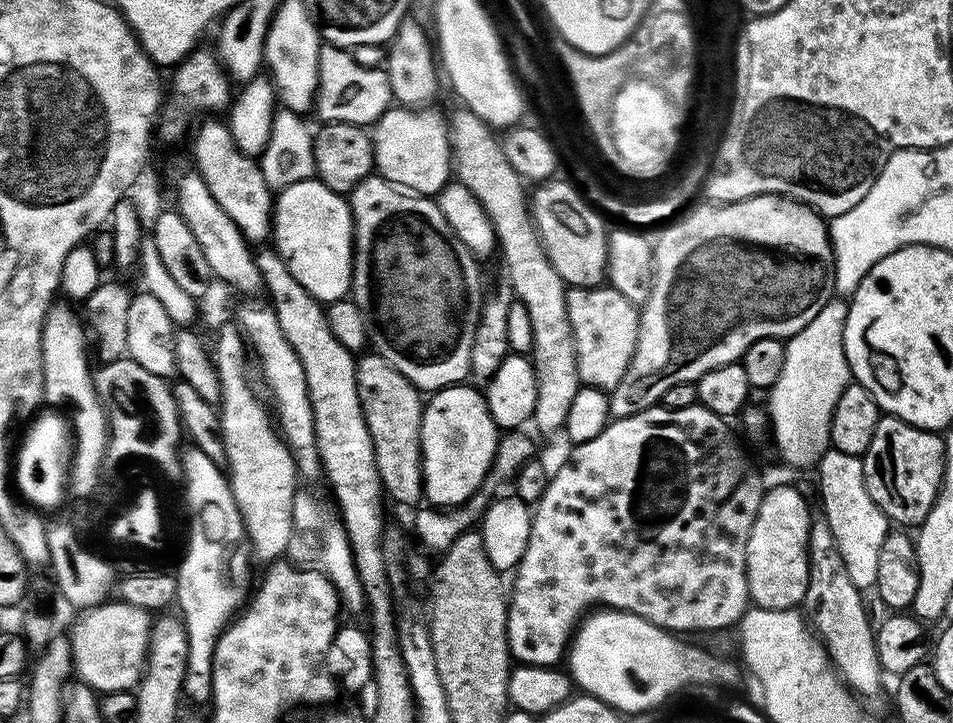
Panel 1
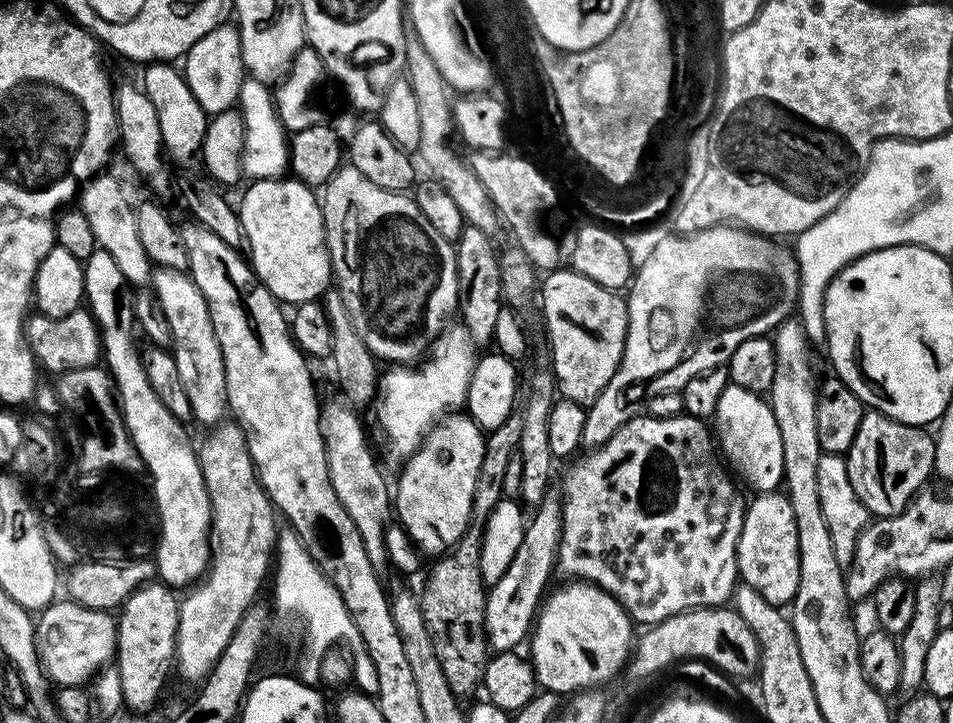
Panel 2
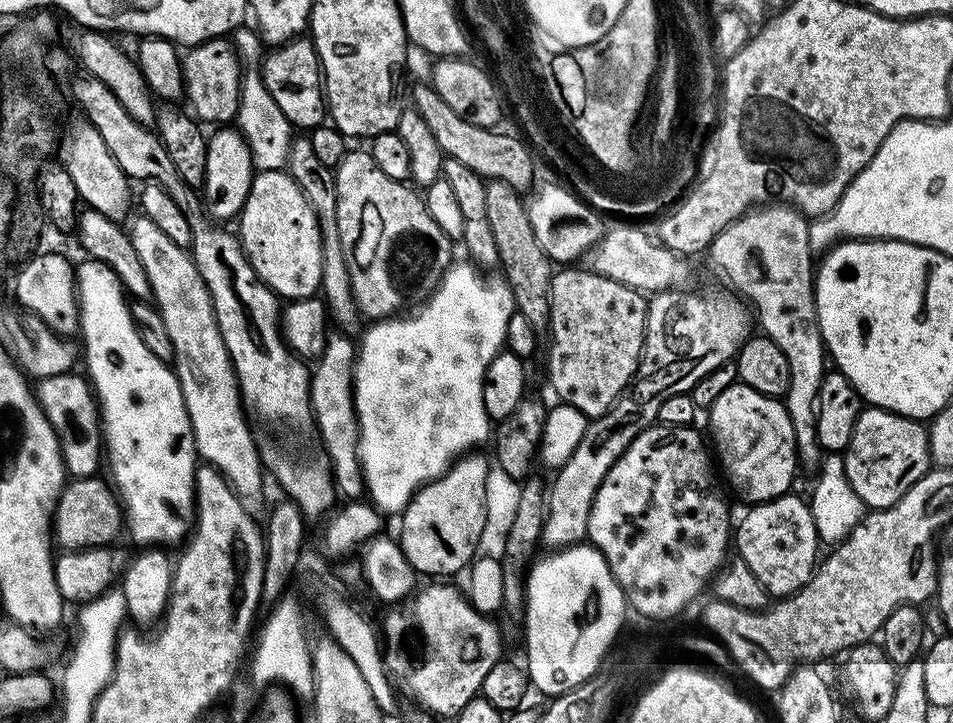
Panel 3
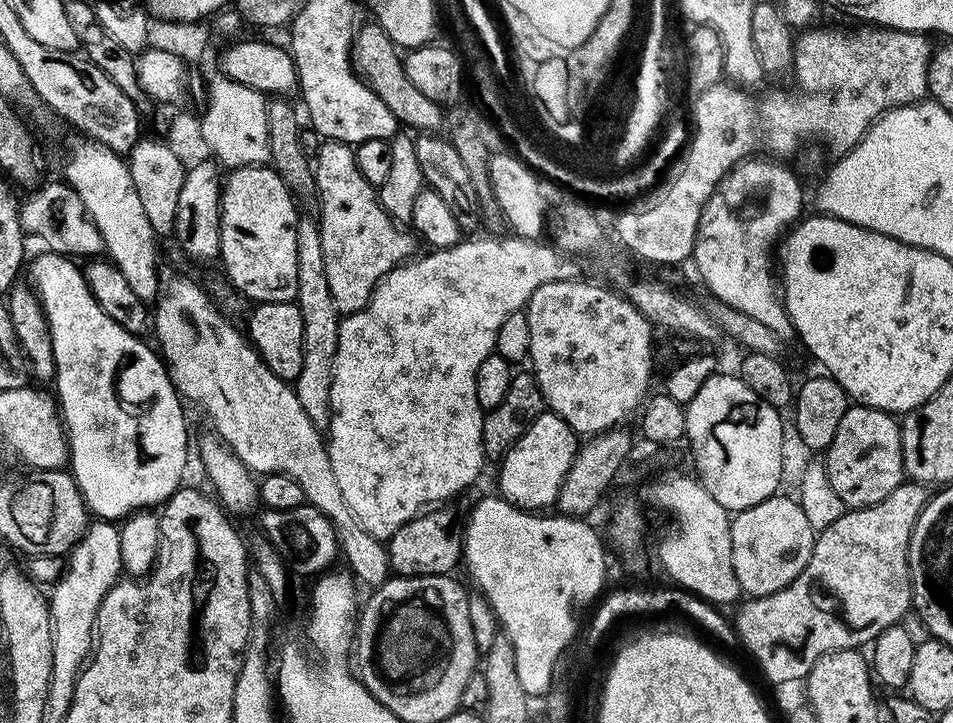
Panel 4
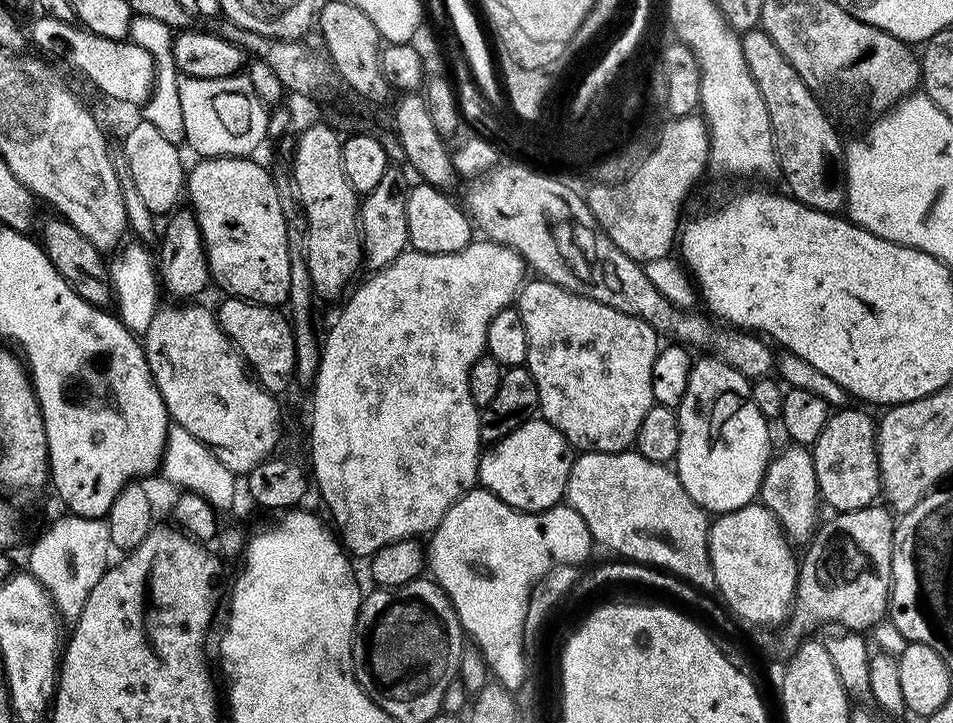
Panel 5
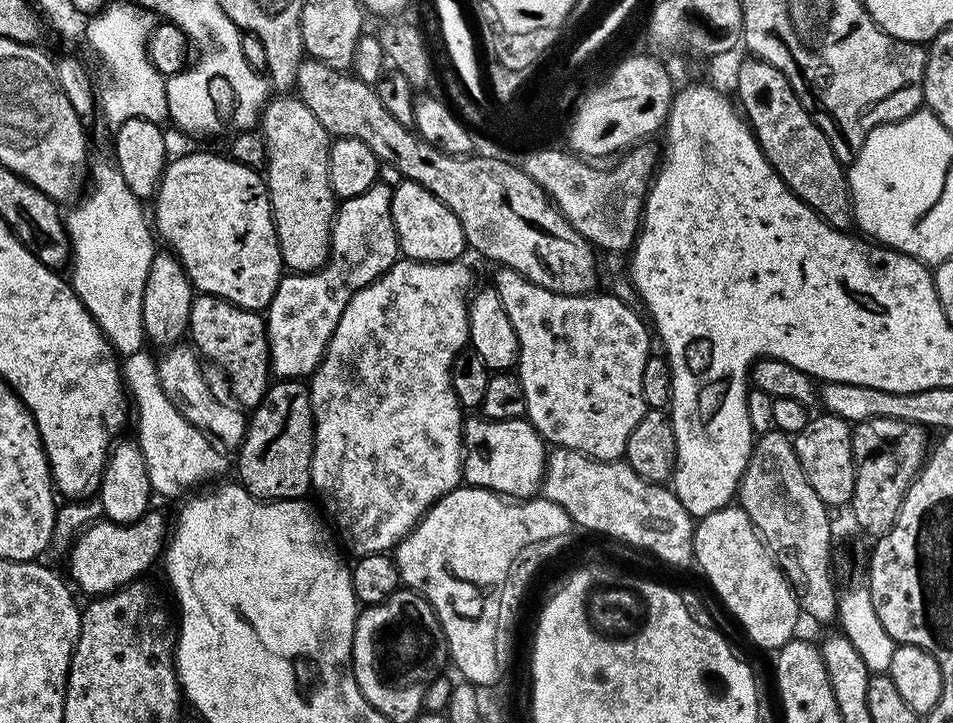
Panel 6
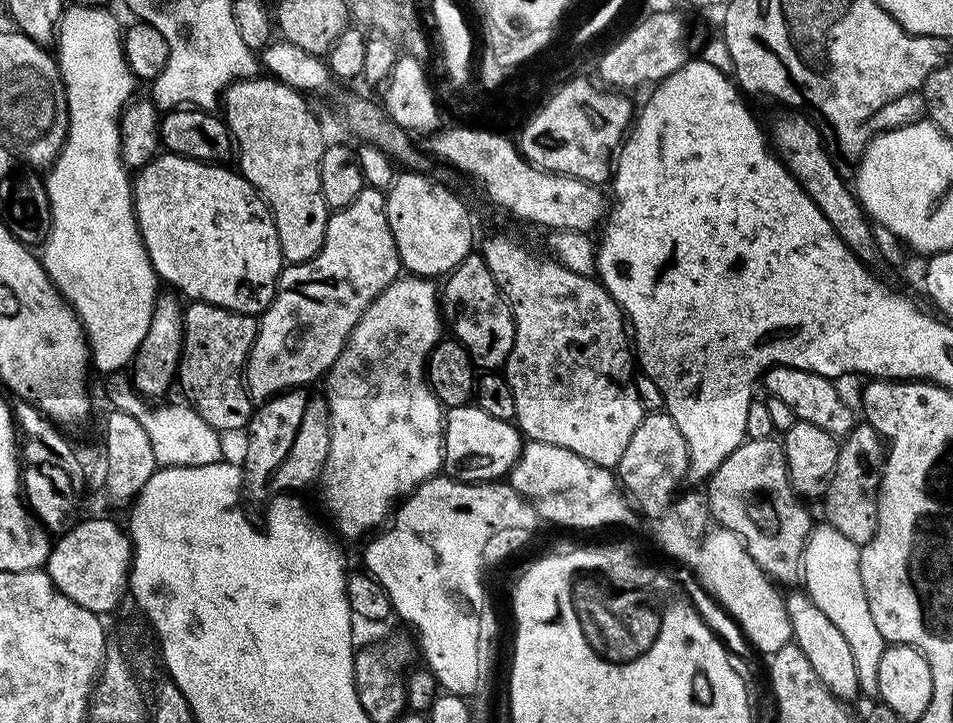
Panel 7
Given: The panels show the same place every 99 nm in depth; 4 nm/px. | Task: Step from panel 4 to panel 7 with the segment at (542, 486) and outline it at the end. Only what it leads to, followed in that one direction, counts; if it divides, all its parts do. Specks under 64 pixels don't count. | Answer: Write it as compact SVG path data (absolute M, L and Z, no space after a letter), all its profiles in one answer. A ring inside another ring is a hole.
M475 402L444 413L444 468L451 479L470 484L503 481L519 462L521 447L522 433L513 421L490 418Z

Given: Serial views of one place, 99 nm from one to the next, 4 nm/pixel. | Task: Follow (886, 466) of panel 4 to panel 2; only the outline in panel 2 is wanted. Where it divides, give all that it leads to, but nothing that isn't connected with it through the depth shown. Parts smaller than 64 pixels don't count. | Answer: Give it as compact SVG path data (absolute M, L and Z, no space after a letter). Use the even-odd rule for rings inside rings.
M875 410L865 411L862 422L858 426L858 434L848 448L846 461L848 465L849 482L855 488L857 498L865 505L869 513L883 518L898 512L903 512L912 503L913 496L925 487L924 484L934 472L936 457L936 442L927 431L900 420L891 420Z

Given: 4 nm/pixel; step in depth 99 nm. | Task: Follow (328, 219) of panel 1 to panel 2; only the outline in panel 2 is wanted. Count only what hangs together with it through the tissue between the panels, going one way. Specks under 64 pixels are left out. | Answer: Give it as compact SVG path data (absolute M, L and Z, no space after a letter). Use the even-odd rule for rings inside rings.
M275 178L275 179L257 179L252 182L248 189L244 192L244 197L241 198L240 204L238 200L238 211L240 214L240 221L244 227L244 238L246 241L246 252L252 255L250 257L250 265L252 271L256 273L257 278L273 293L276 299L283 302L285 305L292 304L291 306L299 306L310 302L311 300L319 301L324 293L329 291L330 285L334 280L334 273L332 270L332 255L328 253L328 232L324 229L324 209L321 201L318 199L309 185L304 184L301 180L295 178Z

